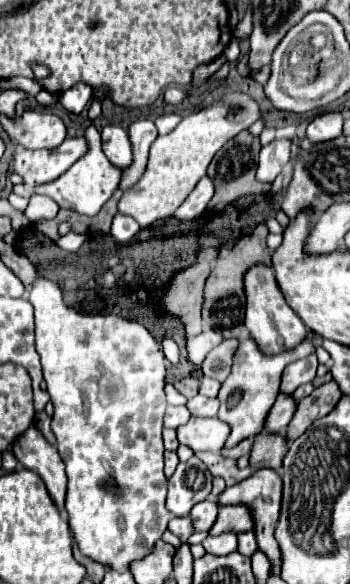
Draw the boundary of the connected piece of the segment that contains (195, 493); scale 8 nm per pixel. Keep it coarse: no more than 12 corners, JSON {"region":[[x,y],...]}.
{"region":[[198,457],[180,463],[168,479],[166,509],[190,515],[212,491],[210,471]]}

